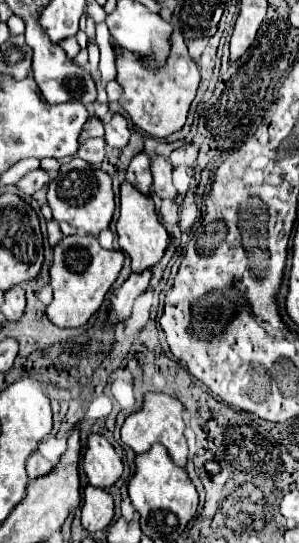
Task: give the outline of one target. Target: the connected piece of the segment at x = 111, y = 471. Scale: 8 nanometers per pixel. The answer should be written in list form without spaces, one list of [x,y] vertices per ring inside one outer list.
[[[97,433],[87,437],[87,447],[83,455],[83,471],[91,485],[111,487],[123,473],[123,463],[113,445]]]

